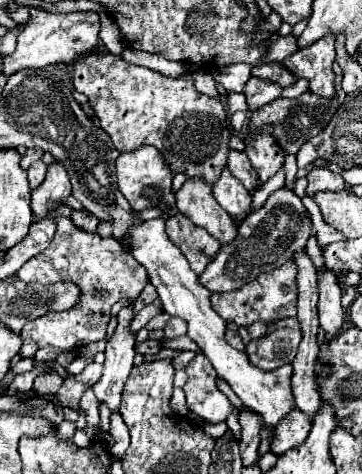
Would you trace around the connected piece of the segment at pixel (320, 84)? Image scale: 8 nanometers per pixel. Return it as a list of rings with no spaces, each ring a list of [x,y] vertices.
[[[328,34],[318,42],[290,54],[284,60],[284,66],[298,78],[306,78],[310,82],[310,92],[318,96],[332,98],[336,94],[334,88],[334,64],[336,50],[334,50],[334,36]]]

